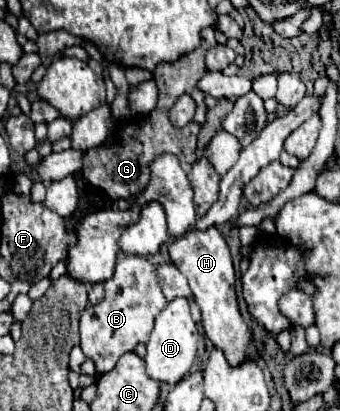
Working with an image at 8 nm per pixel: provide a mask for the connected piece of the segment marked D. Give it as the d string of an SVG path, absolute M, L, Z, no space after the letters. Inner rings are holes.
M176 297L156 317L154 331L150 335L150 341L146 343L146 349L148 349L146 357L144 357L144 361L146 361L146 375L150 379L154 379L154 381L176 385L180 379L186 377L186 373L190 373L190 369L192 369L192 365L196 361L198 341L200 341L200 333L198 333L196 323L190 317L188 301L184 297Z

